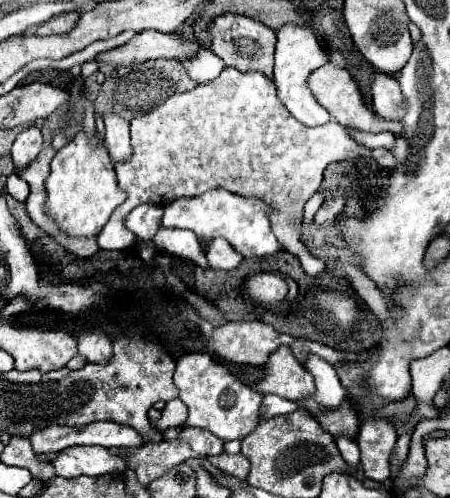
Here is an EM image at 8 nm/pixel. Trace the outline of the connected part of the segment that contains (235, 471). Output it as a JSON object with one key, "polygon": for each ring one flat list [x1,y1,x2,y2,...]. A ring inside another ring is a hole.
{"polygon":[[223,452,219,456,209,458,209,462,213,462,225,474,237,476,239,480,245,480,247,474,249,474,249,464,245,464,245,456,241,452,239,454,227,454,227,452]]}

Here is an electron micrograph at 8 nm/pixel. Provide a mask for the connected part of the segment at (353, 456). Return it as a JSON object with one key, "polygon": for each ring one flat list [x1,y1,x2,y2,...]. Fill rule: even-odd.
{"polygon":[[345,436,335,438,335,442,337,442,337,448,339,448,341,456,345,460,349,460,349,464,357,466,359,464,359,446,357,446,357,442,351,440,351,438,345,438]]}

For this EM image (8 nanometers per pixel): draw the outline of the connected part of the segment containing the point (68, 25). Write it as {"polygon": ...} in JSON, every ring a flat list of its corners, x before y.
{"polygon":[[69,12,69,14,61,14,61,16,55,16,51,18,49,22,45,22,43,26,39,26,35,32,37,36,51,36,51,34,65,34,69,32,71,28,75,28,77,20,79,20,79,12]]}

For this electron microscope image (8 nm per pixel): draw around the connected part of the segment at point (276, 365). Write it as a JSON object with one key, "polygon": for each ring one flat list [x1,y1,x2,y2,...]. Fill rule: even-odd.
{"polygon":[[279,346,265,364,265,378,257,382,259,392,271,392,287,400,303,400,315,392,313,376,297,362,289,346]]}

